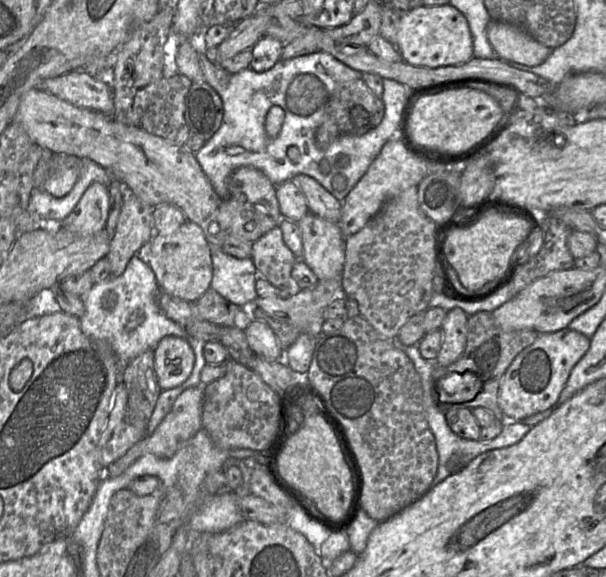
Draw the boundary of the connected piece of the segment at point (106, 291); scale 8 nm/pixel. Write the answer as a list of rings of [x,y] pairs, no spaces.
[[[134,255],[128,262],[124,272],[118,277],[94,284],[81,297],[85,313],[81,317],[81,330],[90,339],[108,343],[120,362],[120,375],[126,366],[146,350],[154,349],[166,336],[185,339],[195,354],[195,363],[191,375],[183,386],[183,391],[201,384],[200,374],[207,364],[204,358],[205,341],[189,335],[184,327],[171,320],[160,308],[158,297],[161,293],[152,269]]]

